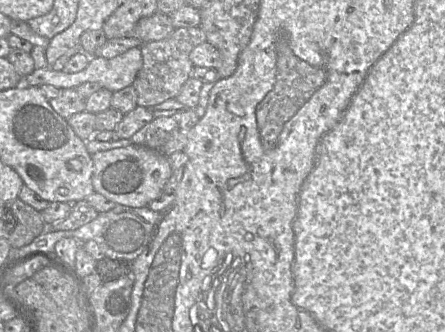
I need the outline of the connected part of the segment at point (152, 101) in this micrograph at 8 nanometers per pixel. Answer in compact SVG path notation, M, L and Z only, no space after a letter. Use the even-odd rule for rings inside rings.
M199 26L178 28L163 40L143 43L141 46L143 66L132 85L137 92L138 106L150 109L176 98L186 81L191 78L194 65L190 60L190 53L204 42L206 35Z

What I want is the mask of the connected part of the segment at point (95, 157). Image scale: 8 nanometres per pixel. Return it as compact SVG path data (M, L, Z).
M137 145L97 152L92 155L94 191L116 204L131 207L148 206L164 193L164 185L173 173L168 157Z

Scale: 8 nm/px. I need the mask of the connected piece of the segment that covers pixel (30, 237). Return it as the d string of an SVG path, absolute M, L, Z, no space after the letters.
M20 198L7 202L5 207L16 218L14 231L9 234L9 243L12 248L21 248L32 243L40 234L55 231L51 230L51 225L44 222L41 212L23 202Z

